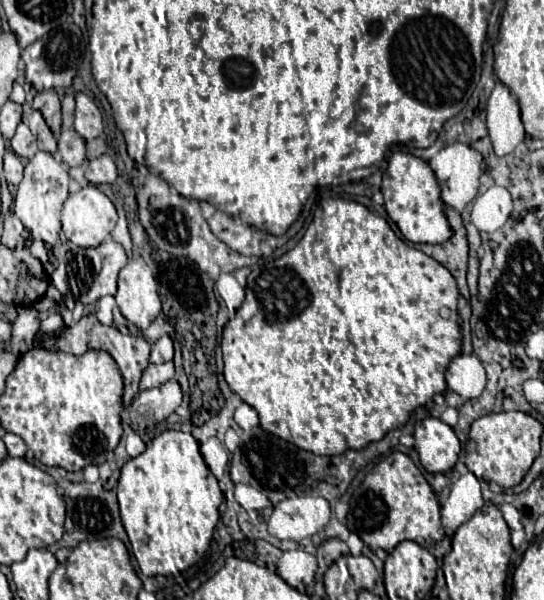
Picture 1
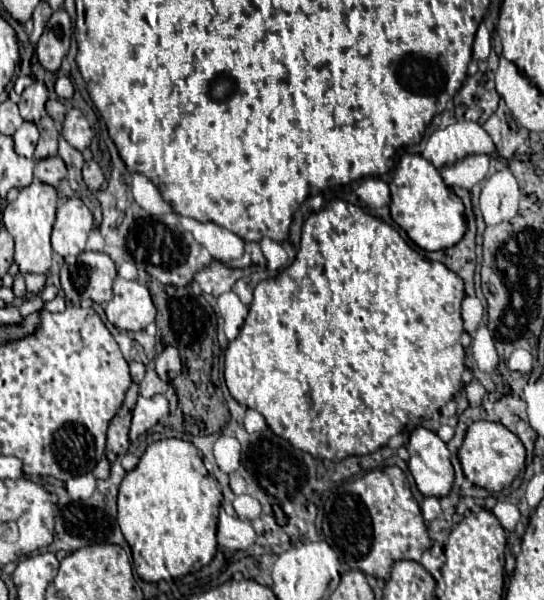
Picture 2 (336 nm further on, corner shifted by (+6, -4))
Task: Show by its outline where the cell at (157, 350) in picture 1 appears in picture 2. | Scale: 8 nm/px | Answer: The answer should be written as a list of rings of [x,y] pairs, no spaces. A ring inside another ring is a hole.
[[[167,346],[161,356],[155,360],[155,370],[161,376],[161,380],[171,382],[175,376],[179,376],[181,372],[181,356],[177,352],[177,348]]]

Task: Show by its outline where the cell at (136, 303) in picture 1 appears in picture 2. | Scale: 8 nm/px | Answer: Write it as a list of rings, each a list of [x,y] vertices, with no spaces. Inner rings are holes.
[[[117,276],[113,282],[113,294],[113,300],[105,304],[105,316],[115,328],[137,332],[155,320],[155,306],[145,284]]]

